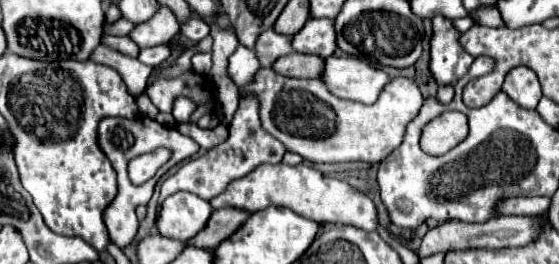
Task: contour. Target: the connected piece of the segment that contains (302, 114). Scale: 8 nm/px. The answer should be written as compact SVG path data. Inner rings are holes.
M273 68L257 70L253 82L239 88L241 98L243 94L257 96L263 128L289 152L295 152L309 162L381 162L401 144L405 126L423 106L423 96L409 78L389 80L379 100L373 106L365 106L329 94L321 80L297 80L275 74L273 84Z

